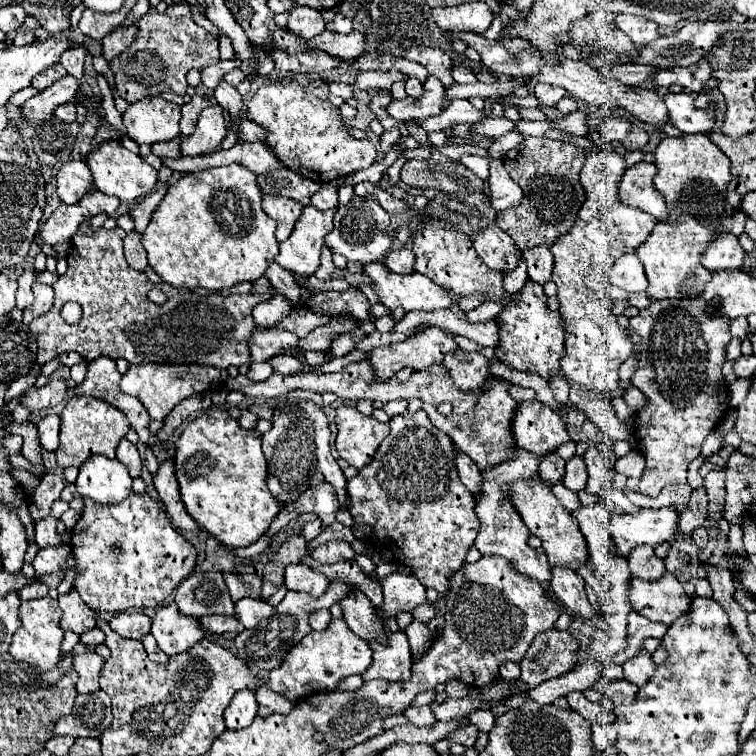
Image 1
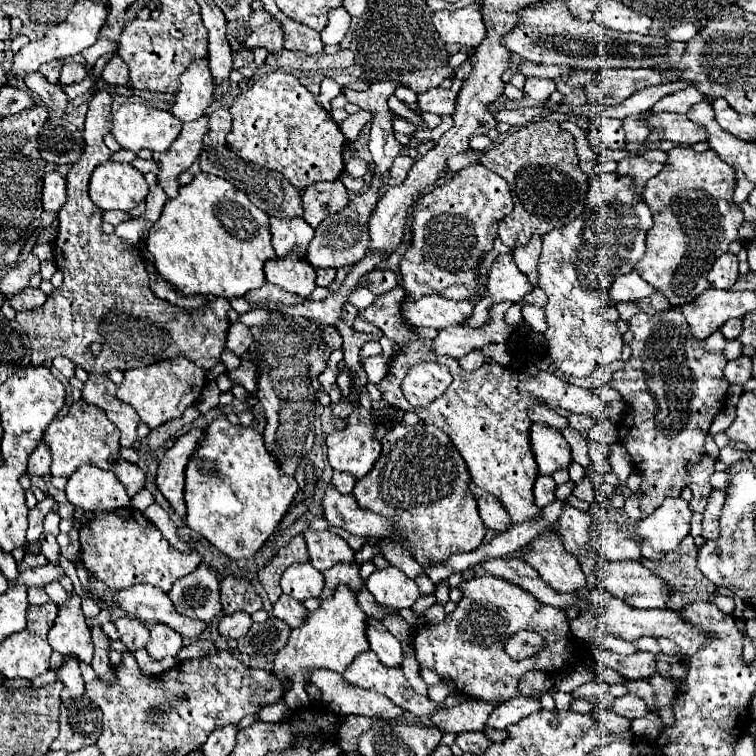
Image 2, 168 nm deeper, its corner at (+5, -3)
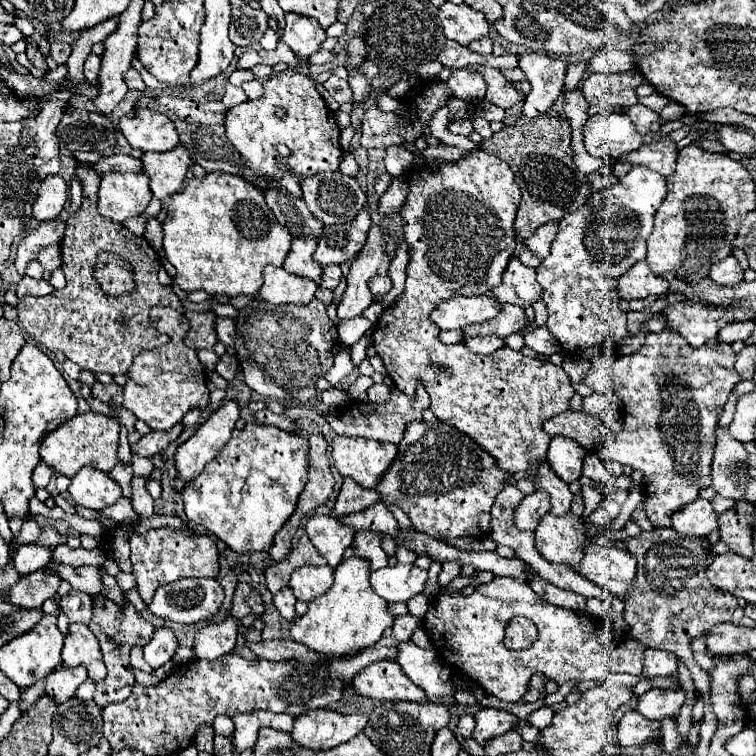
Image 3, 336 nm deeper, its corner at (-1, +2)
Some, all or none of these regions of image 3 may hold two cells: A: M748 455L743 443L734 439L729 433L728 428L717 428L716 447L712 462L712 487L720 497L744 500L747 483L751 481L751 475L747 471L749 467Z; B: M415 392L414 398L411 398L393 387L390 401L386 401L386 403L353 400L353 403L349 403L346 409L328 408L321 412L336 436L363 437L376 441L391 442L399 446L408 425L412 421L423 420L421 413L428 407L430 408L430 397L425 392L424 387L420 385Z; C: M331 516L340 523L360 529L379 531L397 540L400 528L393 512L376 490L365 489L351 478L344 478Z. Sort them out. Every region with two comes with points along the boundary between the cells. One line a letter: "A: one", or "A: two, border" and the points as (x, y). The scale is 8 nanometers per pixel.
A: one
B: one
C: two, border (382, 500), (361, 511), (341, 515), (338, 518)

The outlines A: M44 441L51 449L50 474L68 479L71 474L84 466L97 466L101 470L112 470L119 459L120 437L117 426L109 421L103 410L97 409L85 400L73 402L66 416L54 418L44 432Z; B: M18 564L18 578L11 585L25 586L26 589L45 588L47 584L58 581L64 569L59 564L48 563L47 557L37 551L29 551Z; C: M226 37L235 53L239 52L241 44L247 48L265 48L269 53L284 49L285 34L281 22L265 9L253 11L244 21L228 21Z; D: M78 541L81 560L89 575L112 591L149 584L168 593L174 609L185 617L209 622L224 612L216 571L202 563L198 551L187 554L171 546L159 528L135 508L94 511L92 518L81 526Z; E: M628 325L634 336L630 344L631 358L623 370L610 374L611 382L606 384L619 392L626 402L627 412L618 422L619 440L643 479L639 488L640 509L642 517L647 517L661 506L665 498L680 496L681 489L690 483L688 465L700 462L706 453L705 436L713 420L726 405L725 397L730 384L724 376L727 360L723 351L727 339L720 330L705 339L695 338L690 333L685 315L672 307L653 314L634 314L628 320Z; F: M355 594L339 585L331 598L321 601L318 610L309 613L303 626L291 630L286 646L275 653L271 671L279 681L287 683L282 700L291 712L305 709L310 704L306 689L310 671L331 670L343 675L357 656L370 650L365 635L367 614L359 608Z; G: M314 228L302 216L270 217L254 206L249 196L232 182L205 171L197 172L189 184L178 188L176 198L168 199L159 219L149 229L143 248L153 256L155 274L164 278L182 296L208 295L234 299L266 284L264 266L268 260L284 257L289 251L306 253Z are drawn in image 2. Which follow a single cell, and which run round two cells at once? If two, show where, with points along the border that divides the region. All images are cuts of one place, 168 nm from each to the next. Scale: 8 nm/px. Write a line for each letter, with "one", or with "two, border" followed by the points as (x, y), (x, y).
A: one
B: two, border (47, 564), (33, 567), (19, 571)
C: one
D: two, border (201, 562), (194, 570), (177, 579), (168, 592)
E: one
F: one
G: two, border (269, 216), (271, 245), (276, 256)

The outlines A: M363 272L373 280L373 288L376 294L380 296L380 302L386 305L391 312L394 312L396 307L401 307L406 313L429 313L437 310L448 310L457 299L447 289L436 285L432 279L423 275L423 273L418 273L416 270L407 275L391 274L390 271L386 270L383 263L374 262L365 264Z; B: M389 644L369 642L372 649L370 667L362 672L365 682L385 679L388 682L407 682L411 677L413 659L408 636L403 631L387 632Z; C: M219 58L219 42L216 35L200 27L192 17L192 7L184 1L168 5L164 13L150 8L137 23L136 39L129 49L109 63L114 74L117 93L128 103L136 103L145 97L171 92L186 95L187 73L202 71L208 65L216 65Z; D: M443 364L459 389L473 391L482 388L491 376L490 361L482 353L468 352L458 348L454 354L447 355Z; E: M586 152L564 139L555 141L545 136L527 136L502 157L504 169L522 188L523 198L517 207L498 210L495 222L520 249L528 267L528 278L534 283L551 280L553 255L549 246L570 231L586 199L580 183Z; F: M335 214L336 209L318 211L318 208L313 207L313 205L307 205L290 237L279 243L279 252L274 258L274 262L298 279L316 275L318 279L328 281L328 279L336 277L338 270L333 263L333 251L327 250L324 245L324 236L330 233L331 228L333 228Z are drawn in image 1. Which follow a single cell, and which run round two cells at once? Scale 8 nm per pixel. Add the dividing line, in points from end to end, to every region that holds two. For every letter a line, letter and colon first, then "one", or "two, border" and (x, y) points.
A: one
B: one
C: one
D: one
E: two, border (548, 246), (538, 244), (520, 251)
F: two, border (324, 248), (320, 250), (319, 263), (314, 274)

